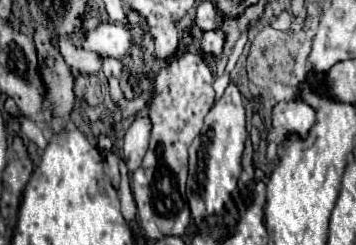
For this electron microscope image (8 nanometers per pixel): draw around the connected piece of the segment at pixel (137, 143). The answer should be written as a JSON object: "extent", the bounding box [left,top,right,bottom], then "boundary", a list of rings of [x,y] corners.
{"extent":[122,115,152,171],"boundary":[[[148,115],[136,117],[134,123],[126,129],[124,139],[122,139],[122,153],[124,153],[122,159],[130,171],[140,167],[140,163],[146,155],[146,149],[148,149],[150,131],[152,131],[152,123],[150,123]]]}

